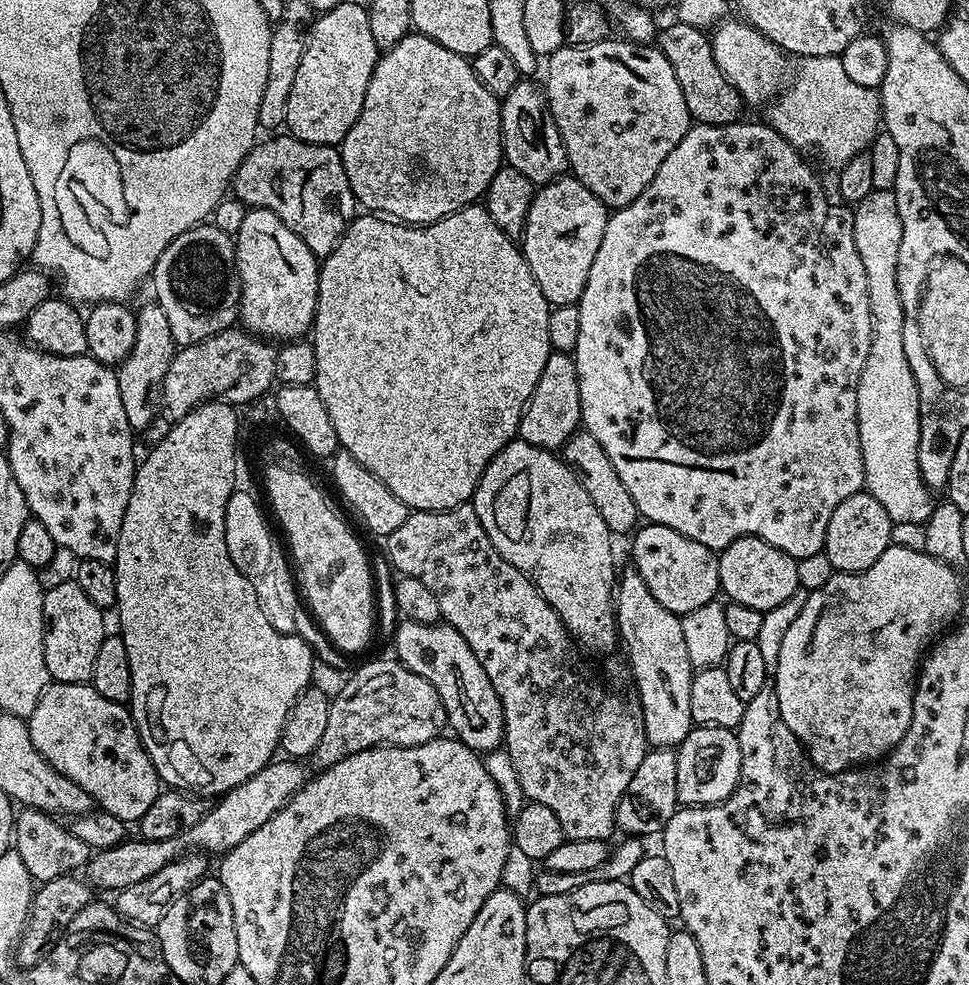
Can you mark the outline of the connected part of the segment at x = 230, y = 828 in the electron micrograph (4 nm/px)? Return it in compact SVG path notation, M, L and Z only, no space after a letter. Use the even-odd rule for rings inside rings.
M276 758L271 764L267 764L254 778L246 778L234 790L224 793L215 801L216 804L205 811L204 817L194 826L190 826L185 832L179 832L174 838L165 840L145 840L143 838L125 839L124 843L97 851L86 865L87 879L91 881L97 889L112 888L119 890L134 886L134 882L142 882L146 878L153 876L162 866L180 859L181 856L199 850L204 854L223 854L234 850L242 838L254 834L258 826L274 818L286 804L286 802L297 792L306 779L303 763L297 762L292 758Z

